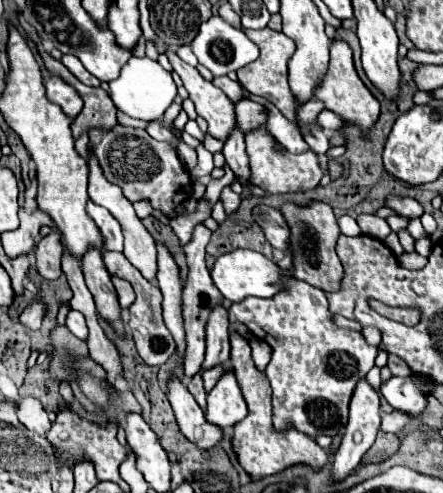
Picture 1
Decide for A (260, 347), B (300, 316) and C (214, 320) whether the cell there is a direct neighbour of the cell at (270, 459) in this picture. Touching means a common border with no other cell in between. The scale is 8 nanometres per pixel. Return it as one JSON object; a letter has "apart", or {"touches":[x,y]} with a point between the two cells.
{"A":{"touches":[253,360]},"B":{"touches":[272,413]},"C":{"touches":[230,346]}}

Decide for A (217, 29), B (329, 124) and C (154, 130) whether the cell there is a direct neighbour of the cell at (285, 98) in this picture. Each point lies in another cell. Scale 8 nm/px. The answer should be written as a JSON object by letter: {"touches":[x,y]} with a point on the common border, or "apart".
{"A":{"touches":[256,46]},"B":"apart","C":"apart"}

